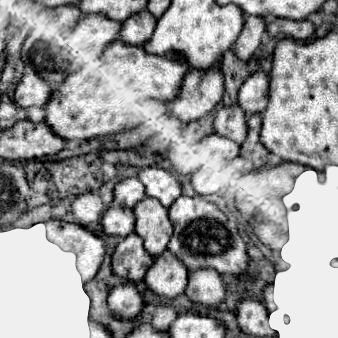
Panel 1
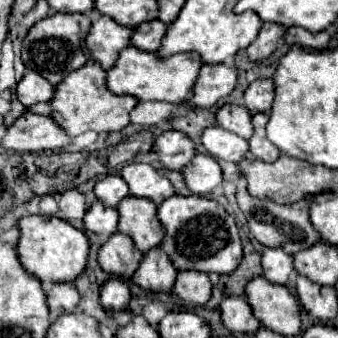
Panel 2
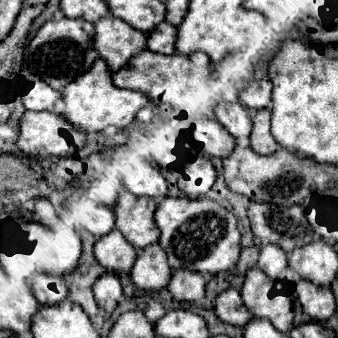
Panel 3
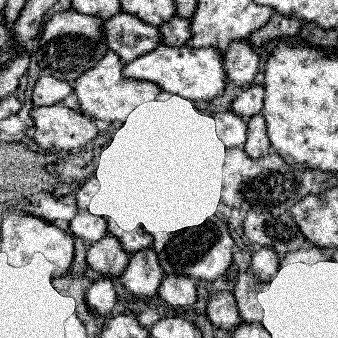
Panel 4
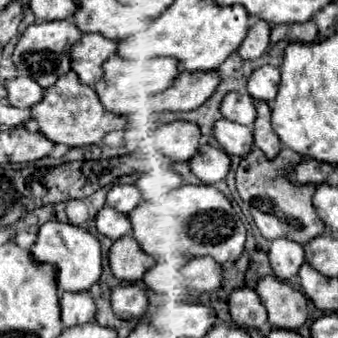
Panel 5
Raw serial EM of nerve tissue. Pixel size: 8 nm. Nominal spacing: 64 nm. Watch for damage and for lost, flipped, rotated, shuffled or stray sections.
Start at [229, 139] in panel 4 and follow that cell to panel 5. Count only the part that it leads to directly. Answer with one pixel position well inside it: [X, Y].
[239, 108]

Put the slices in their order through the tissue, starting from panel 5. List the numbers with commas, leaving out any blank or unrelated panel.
5, 1, 2, 3, 4

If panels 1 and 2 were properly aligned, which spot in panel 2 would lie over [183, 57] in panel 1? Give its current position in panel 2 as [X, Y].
[190, 62]

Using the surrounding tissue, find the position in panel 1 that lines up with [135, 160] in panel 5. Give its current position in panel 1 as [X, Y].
[143, 155]

